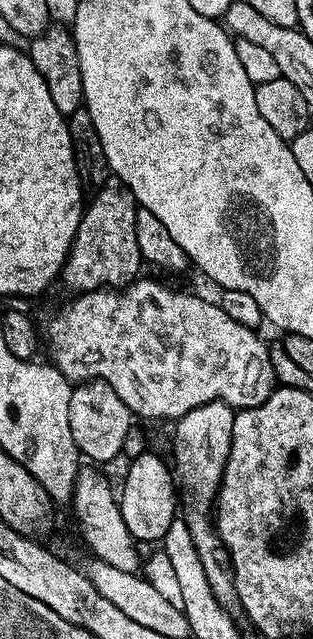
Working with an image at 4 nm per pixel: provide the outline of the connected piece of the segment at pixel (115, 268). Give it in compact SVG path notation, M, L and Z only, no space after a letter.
M115 178L105 180L103 186L87 201L62 273L62 281L69 288L69 293L119 290L141 275L138 237L134 235L137 207L131 190Z

